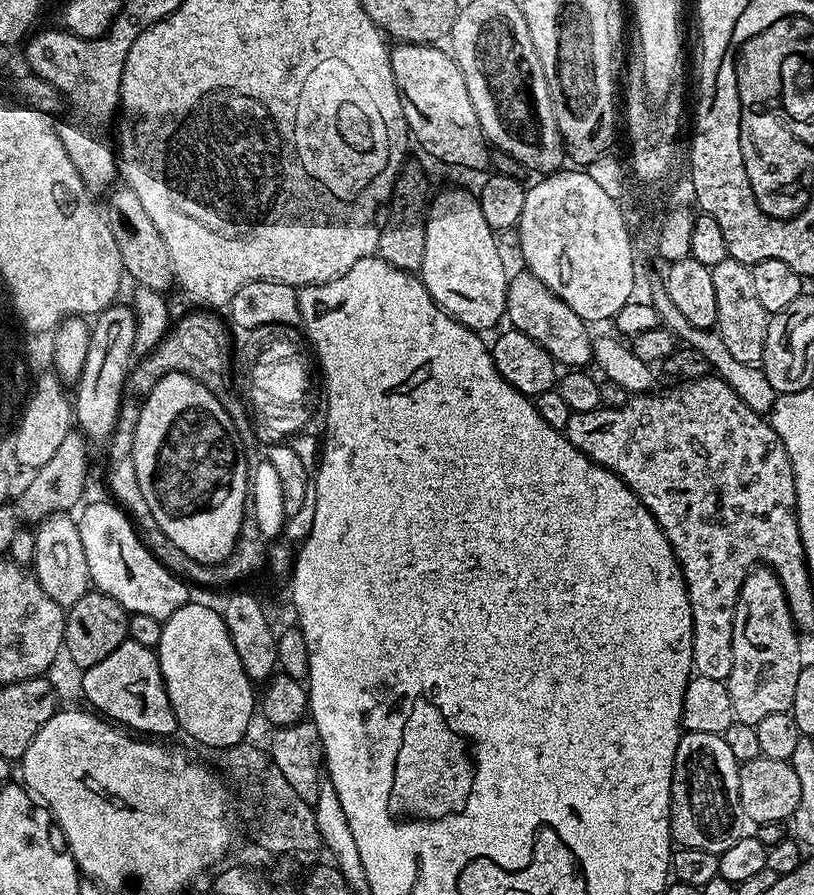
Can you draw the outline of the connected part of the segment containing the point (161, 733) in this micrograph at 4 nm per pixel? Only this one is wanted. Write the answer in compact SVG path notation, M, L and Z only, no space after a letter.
M126 639L102 662L83 669L81 676L80 688L101 717L148 738L168 738L164 736L177 731L176 715L160 673L160 658L153 649Z

